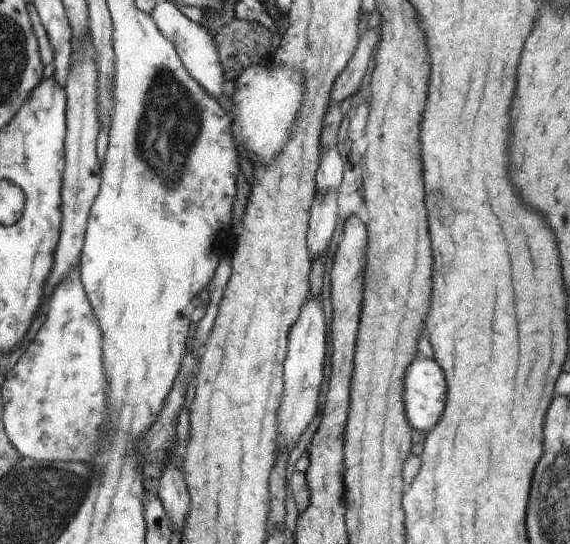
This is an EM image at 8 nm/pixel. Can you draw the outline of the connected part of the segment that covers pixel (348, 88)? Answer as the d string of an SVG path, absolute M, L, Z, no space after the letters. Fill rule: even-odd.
M369 28L361 35L358 46L353 52L351 59L348 61L346 68L334 81L328 107L339 104L340 102L342 103L344 99L352 97L357 93L361 81L363 81L363 77L365 77L365 73L367 73L371 55L375 55L375 49L377 49L379 42L378 29Z

